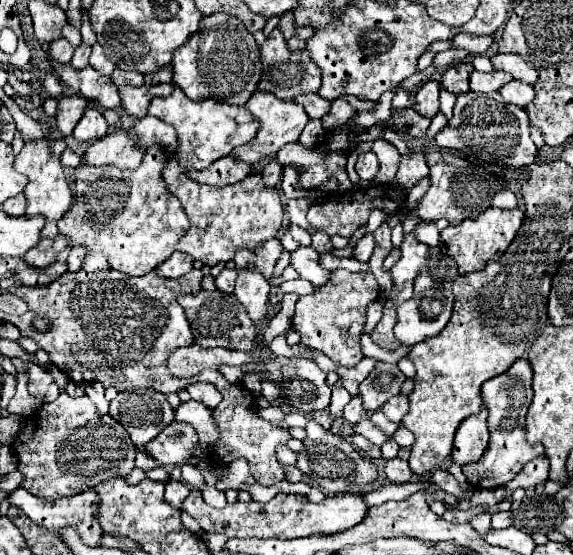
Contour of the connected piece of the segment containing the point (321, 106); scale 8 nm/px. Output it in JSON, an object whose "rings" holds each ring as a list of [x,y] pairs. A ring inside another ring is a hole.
{"rings":[[[313,93],[313,95],[303,95],[303,97],[295,97],[295,103],[303,105],[305,113],[307,113],[311,119],[321,119],[321,117],[329,111],[329,107],[331,107],[331,101],[319,97],[317,93]]]}

